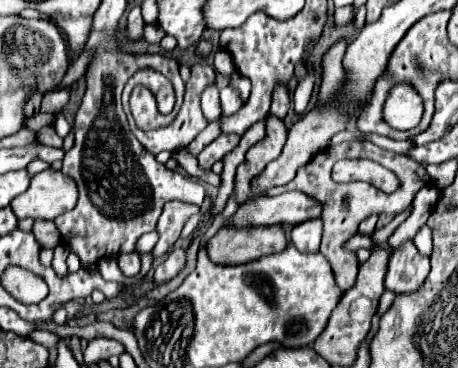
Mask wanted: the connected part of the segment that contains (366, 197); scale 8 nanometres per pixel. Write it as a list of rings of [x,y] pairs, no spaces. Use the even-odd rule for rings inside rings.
[[[342,142],[338,146],[326,148],[324,152],[318,152],[310,162],[306,162],[302,168],[298,168],[298,174],[294,176],[292,182],[288,182],[284,186],[268,188],[266,196],[278,196],[278,194],[284,194],[284,192],[290,192],[290,190],[298,190],[298,192],[304,192],[306,196],[310,196],[310,198],[314,198],[316,202],[322,204],[320,218],[324,222],[324,234],[322,234],[320,252],[330,262],[334,276],[336,276],[336,284],[346,292],[354,286],[356,274],[358,274],[358,258],[356,258],[356,254],[346,250],[346,242],[354,234],[358,234],[358,224],[372,214],[394,214],[394,216],[400,214],[402,210],[408,208],[414,194],[424,186],[424,180],[428,180],[424,168],[408,156],[400,156],[400,154],[390,152],[390,150],[378,148],[372,142]],[[342,158],[370,158],[370,160],[382,164],[384,168],[390,168],[400,180],[398,190],[392,192],[392,194],[386,194],[386,192],[380,192],[378,188],[374,188],[372,184],[366,184],[366,182],[350,182],[350,184],[334,182],[330,172],[332,172],[334,162],[338,162]]]

